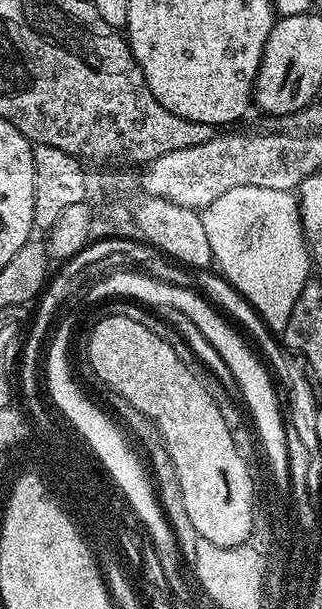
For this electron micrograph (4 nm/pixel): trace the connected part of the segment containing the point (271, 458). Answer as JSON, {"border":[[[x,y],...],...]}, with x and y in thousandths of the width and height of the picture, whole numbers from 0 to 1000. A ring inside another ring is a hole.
{"border":[[[506,465],[506,489],[494,489],[491,504],[506,509],[550,509],[562,517],[584,519],[606,530],[609,542],[668,570],[671,581],[693,589],[693,598],[717,609],[720,621],[742,629],[745,645],[739,644],[739,649],[748,657],[748,649],[755,649],[752,662],[761,665],[764,681],[786,698],[786,709],[798,722],[804,716],[804,729],[817,734],[814,754],[832,762],[851,764],[866,788],[888,790],[891,767],[898,765],[888,709],[898,703],[888,695],[879,696],[879,677],[866,672],[866,650],[854,645],[851,634],[842,632],[848,617],[823,603],[820,593],[789,576],[780,580],[767,573],[770,560],[764,557],[755,560],[702,532],[708,527],[615,478],[596,476],[575,489],[568,489],[568,483],[556,489],[512,489],[512,465]],[[761,662],[767,662],[767,670]]]}

